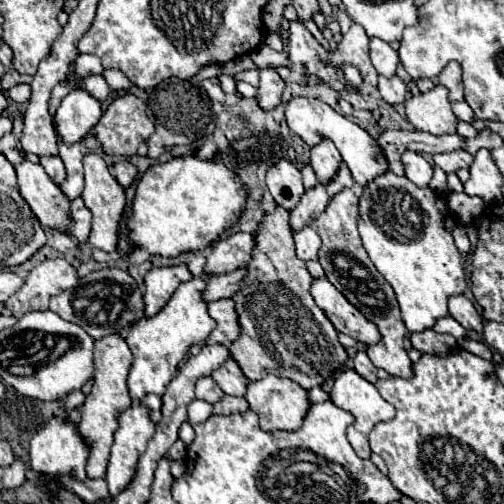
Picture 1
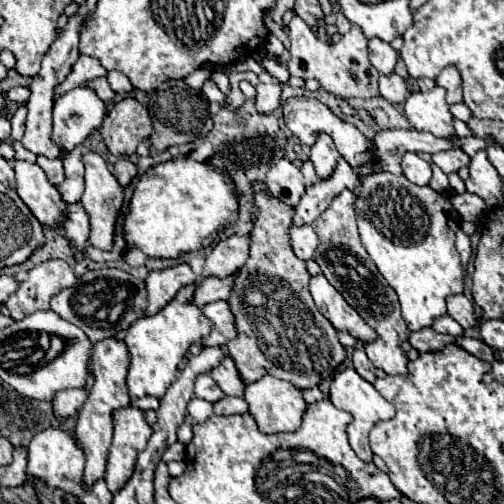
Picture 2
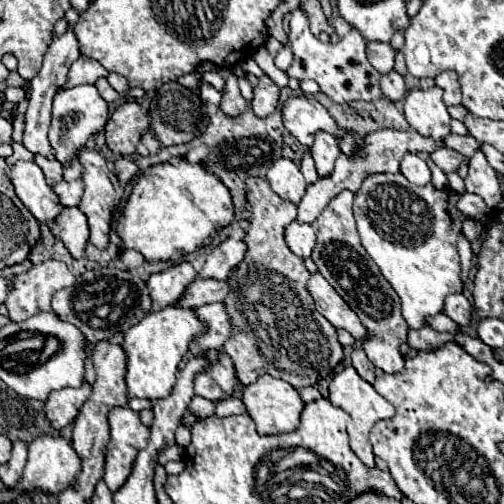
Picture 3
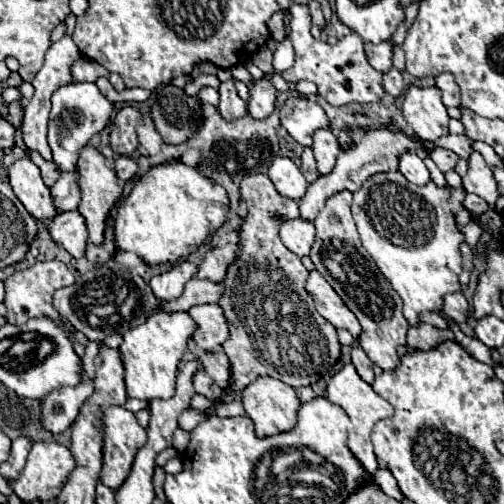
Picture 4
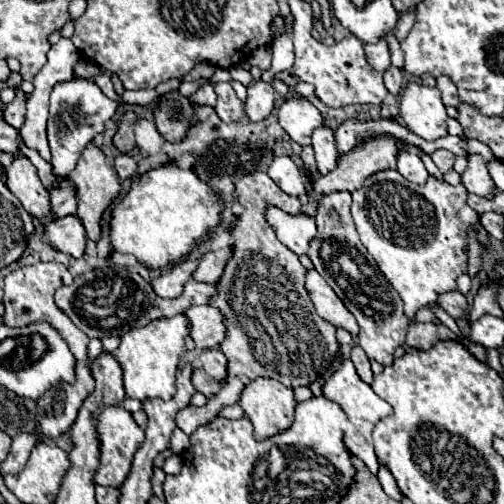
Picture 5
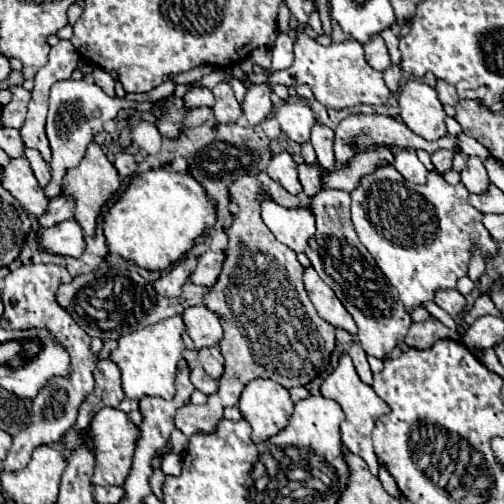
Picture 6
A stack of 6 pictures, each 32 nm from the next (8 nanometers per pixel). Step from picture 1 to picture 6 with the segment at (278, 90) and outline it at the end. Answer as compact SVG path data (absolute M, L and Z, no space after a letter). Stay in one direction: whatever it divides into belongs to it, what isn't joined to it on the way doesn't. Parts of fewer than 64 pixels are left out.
M252 84L248 86L246 98L242 102L242 110L246 114L248 124L260 124L272 112L272 88L268 84Z

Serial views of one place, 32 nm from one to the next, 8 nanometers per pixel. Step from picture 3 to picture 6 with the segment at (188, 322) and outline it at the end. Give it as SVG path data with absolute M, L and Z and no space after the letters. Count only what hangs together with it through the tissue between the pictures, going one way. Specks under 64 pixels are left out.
M172 316L142 330L134 330L118 340L118 348L110 352L110 360L114 360L122 372L122 388L128 398L142 400L144 396L162 396L164 400L172 400L176 392L176 366L184 350L184 330L186 326L182 316Z

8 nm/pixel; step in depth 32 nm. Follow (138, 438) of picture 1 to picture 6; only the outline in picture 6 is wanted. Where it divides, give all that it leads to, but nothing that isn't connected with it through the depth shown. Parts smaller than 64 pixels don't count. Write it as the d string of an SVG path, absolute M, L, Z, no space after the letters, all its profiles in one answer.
M102 408L92 420L92 440L96 448L96 468L92 476L94 486L122 486L136 448L136 440L140 438L140 428L128 420L128 414L120 408Z

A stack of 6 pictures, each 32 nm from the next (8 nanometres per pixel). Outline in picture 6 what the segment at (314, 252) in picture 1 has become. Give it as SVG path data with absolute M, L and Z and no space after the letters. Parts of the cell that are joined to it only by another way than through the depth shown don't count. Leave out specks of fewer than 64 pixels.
M266 200L266 204L262 204L262 218L274 236L294 252L304 252L308 240L316 234L314 216L308 212L308 204L302 204L296 210L286 210L276 202Z

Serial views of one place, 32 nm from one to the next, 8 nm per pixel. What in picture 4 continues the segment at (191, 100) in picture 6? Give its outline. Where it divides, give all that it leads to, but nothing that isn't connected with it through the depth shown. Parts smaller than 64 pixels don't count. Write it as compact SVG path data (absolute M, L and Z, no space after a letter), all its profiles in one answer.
M204 86L202 90L200 90L200 102L202 104L214 104L214 106L218 106L218 100L220 100L220 94L218 94L218 90L214 90L214 88L210 88L210 86Z

